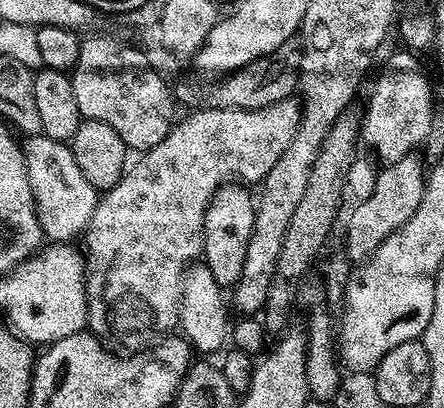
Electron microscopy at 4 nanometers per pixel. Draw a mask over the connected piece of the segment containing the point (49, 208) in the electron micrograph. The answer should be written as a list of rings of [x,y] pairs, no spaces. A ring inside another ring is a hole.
[[[29,135],[24,138],[23,152],[42,234],[53,243],[69,243],[80,238],[89,227],[89,220],[99,200],[99,191],[87,183],[87,175],[79,171],[72,148],[64,141],[44,135]]]

